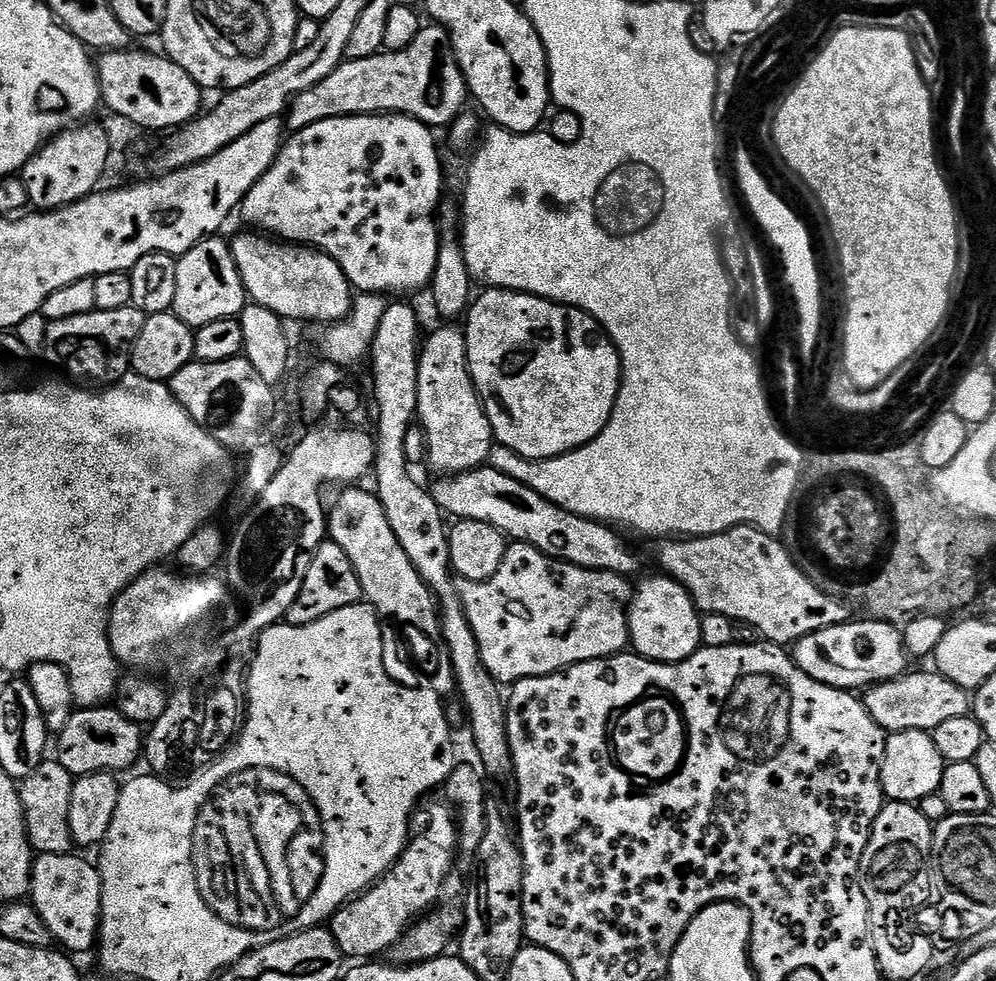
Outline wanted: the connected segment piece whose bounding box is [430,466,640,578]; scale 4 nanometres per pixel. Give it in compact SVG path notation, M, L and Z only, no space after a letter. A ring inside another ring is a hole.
M481 466L469 472L460 472L457 476L446 476L437 479L436 485L431 485L430 491L434 502L449 517L456 520L473 520L474 522L486 522L497 528L509 541L522 544L532 544L542 554L546 554L552 560L561 560L574 566L589 568L595 572L613 572L625 578L632 575L640 568L640 556L632 552L632 548L619 536L621 533L615 527L609 526L599 520L588 520L573 512L567 512L565 508L556 505L556 501L547 500L542 494L538 494L529 484L518 482L506 474L502 474L497 468Z

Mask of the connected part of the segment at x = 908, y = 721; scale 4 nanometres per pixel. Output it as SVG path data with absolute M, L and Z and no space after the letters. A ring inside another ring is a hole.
M935 670L929 672L909 671L896 680L873 684L863 693L862 699L869 714L882 726L885 733L927 732L942 726L950 718L962 718L970 712L970 693L962 686L954 686Z

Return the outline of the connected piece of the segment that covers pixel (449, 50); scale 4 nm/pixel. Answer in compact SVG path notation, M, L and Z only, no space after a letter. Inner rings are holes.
M421 27L418 38L397 52L384 50L379 56L345 59L334 74L292 99L286 113L287 131L300 132L326 118L377 114L412 116L433 130L447 129L465 111L464 103L469 103L470 93L448 31L431 27Z

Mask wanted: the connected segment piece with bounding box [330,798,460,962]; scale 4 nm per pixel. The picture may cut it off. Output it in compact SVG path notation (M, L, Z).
M436 798L416 805L414 835L391 870L332 917L330 931L340 947L341 957L353 956L353 961L368 962L371 956L380 956L383 952L385 955L421 916L441 903L444 883L458 857L460 829L458 817L447 799L432 799Z

